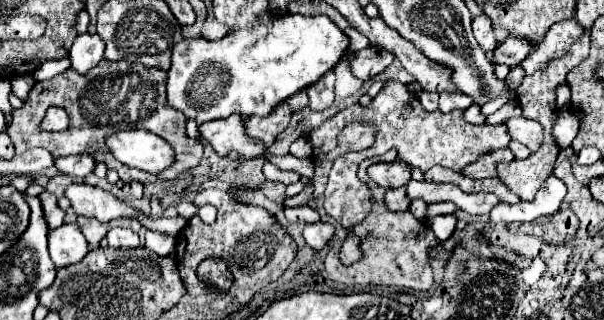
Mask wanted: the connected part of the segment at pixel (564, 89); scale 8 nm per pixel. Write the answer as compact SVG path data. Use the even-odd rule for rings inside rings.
M567 83L559 86L556 90L556 106L557 109L569 108L571 105L571 91Z

